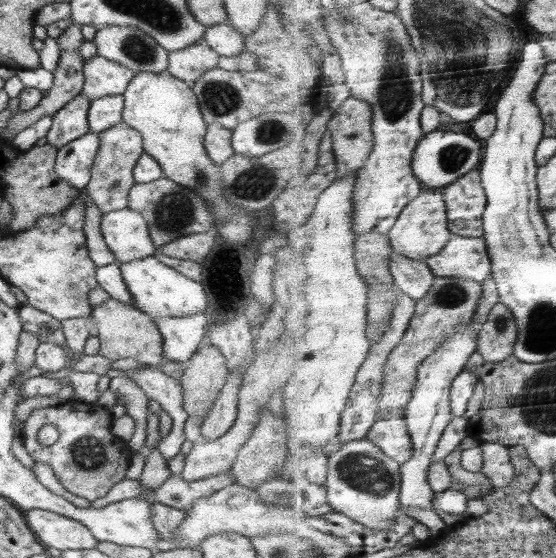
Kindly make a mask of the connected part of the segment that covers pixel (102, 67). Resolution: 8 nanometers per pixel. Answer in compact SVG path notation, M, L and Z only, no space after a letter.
M96 54L92 59L86 59L83 75L85 82L80 94L91 102L106 95L122 95L136 74L120 63Z

